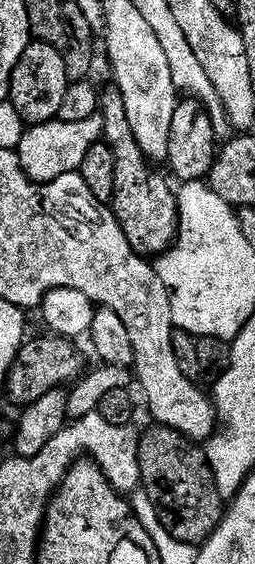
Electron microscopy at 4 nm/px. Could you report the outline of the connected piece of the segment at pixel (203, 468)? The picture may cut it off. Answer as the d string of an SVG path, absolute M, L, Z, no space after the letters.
M158 424L151 426L147 432L145 430L140 435L138 448L138 466L141 468L140 481L143 492L149 496L152 504L160 507L158 520L164 525L165 530L175 540L198 547L210 538L225 513L225 500L217 491L206 451L196 441L185 437L175 429Z

